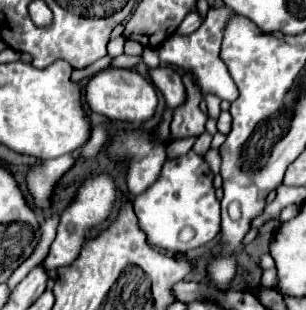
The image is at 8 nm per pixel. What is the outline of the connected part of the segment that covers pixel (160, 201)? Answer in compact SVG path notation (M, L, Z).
M192 150L174 162L166 160L160 182L136 196L134 212L148 242L176 254L200 248L220 234L220 202L214 196L212 172L204 158Z

